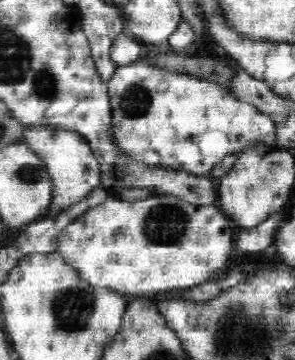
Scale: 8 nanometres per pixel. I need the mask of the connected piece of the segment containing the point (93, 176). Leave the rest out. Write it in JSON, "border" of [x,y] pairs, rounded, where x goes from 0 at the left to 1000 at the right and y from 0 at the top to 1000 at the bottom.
{"border":[[[190,350],[102,353],[81,358],[78,386],[149,450],[176,500],[176,564],[163,569],[153,603],[186,603],[231,572],[278,558],[322,519],[346,517],[336,444],[312,425],[302,394],[264,367]]]}

